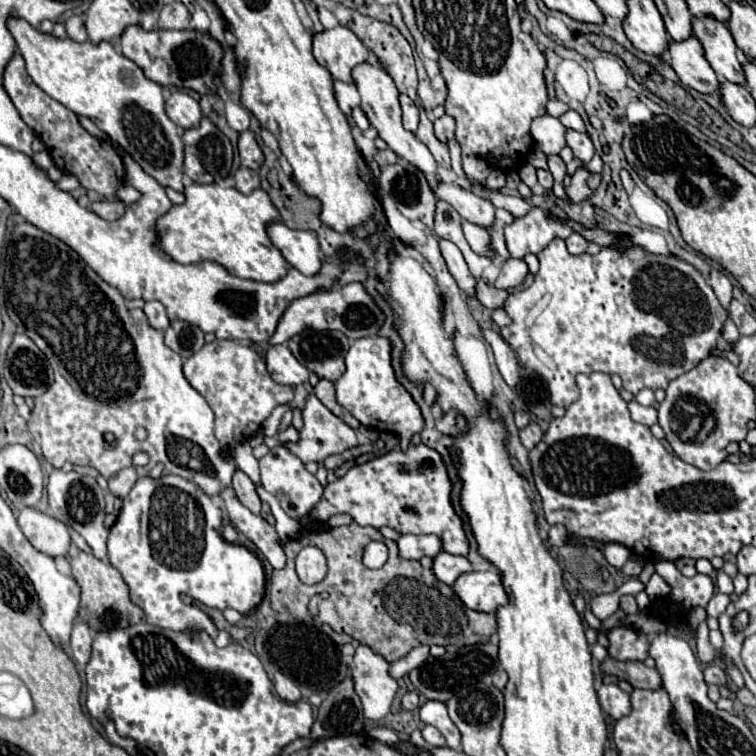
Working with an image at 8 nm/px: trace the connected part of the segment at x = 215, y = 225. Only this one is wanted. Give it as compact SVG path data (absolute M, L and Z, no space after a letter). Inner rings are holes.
M193 183L185 187L185 197L187 201L183 205L173 205L173 209L157 221L161 249L177 263L189 265L207 259L223 265L241 279L265 283L275 283L287 275L289 263L267 235L267 227L279 221L279 211L263 189L241 195L233 187Z

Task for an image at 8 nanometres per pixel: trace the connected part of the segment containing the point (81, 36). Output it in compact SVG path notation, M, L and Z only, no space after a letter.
M71 17L67 23L67 35L73 39L73 41L87 41L87 31L85 31L85 23L81 17Z

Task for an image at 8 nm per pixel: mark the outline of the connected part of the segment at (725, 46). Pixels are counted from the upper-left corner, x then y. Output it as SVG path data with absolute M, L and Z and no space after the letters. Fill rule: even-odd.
M703 17L693 19L693 33L701 41L705 57L719 75L719 79L745 85L745 71L737 59L737 45L731 31L723 23L711 17Z

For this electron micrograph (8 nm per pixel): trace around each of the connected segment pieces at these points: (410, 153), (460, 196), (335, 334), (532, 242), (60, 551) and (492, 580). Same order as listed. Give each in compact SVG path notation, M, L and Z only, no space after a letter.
M361 63L353 69L353 79L357 85L357 91L361 93L361 109L365 111L369 123L379 131L379 137L405 161L409 161L411 165L415 165L417 169L421 169L427 175L433 175L437 181L441 181L439 173L437 173L437 161L433 159L433 155L429 153L429 149L415 137L415 133L409 133L403 129L401 125L401 107L399 107L399 95L397 95L397 87L393 83L393 79L387 75L387 71L381 65L373 65L373 63Z
M433 183L431 187L439 199L447 201L469 223L475 223L481 227L493 225L495 207L491 205L491 201L475 195L473 191L459 189L459 187L449 185L449 183Z
M303 331L287 341L289 351L295 355L295 359L313 371L321 379L337 381L345 373L345 363L343 357L349 351L349 339L341 331Z
M531 209L525 217L515 217L511 225L505 225L505 245L511 257L523 259L527 253L539 253L555 237L567 239L571 233L573 229L549 211Z
M23 507L19 511L19 527L37 551L49 557L67 557L71 537L69 537L69 529L61 521L37 509Z
M471 571L453 583L455 595L465 607L483 613L495 613L497 607L507 603L507 593L497 571Z

